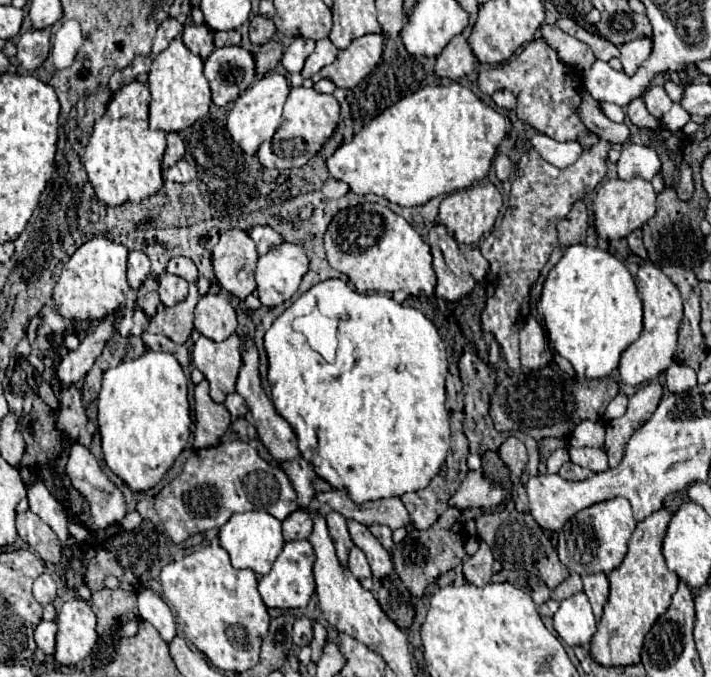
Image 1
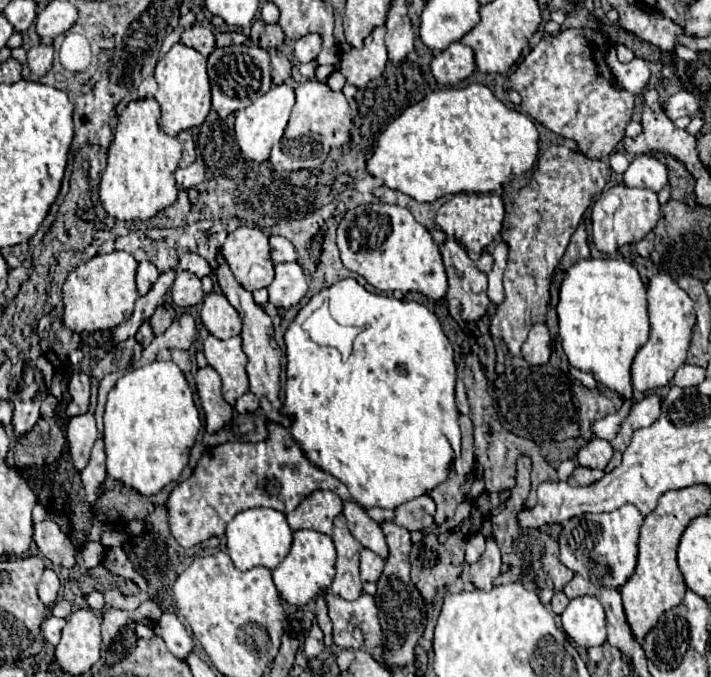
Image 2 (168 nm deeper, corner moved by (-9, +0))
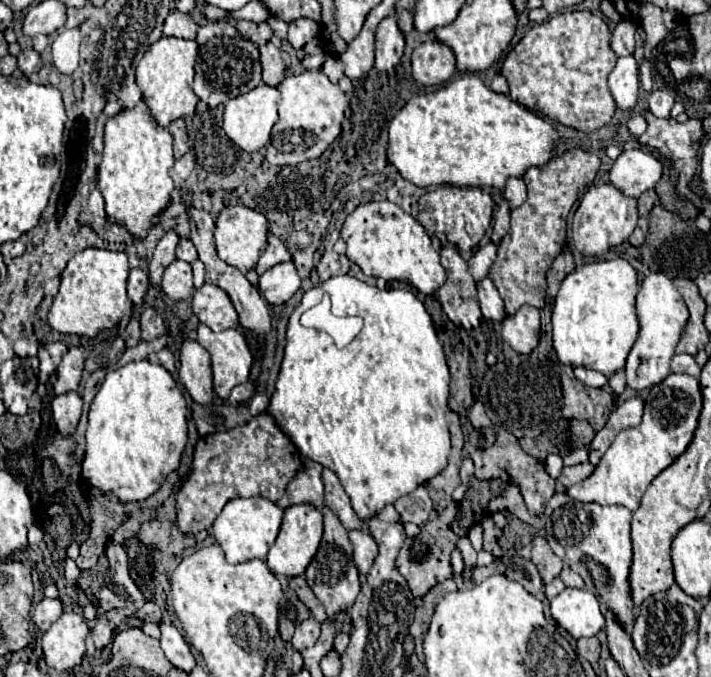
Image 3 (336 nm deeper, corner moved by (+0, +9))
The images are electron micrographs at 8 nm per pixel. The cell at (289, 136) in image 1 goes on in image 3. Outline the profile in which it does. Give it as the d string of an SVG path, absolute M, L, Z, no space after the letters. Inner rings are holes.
M306 70L302 74L286 76L278 90L282 94L280 120L272 128L272 140L266 146L266 160L270 158L268 154L272 150L280 154L280 160L270 160L278 166L300 164L304 160L318 158L340 136L340 124L344 120L344 110L348 108L348 98L338 88L338 84L332 84L320 70Z

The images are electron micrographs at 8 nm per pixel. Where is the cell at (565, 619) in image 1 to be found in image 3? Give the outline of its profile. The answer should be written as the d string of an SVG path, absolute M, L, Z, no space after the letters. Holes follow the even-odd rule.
M564 588L552 602L552 618L576 640L596 636L604 626L598 600L592 592L580 588Z

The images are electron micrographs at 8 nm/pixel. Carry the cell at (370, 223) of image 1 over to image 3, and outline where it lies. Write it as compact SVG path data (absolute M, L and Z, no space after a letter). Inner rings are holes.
M388 200L360 204L352 214L346 216L340 234L348 244L346 256L358 264L366 276L400 280L414 286L422 294L434 294L446 280L440 256L432 248L424 226Z

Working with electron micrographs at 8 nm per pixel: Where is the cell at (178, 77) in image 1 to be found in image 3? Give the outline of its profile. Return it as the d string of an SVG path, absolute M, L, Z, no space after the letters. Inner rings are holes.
M162 36L156 44L152 44L140 64L136 67L136 82L142 90L144 102L148 104L152 118L160 126L168 126L176 118L192 116L196 110L196 94L192 90L194 82L194 62L198 54L196 40L180 40Z

